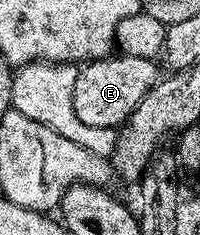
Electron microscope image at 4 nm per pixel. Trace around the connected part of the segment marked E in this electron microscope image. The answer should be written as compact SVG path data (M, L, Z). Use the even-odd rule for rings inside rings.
M121 52L85 63L76 76L72 91L72 105L86 125L93 128L115 129L132 116L136 104L160 81L159 63L152 58L128 56Z

